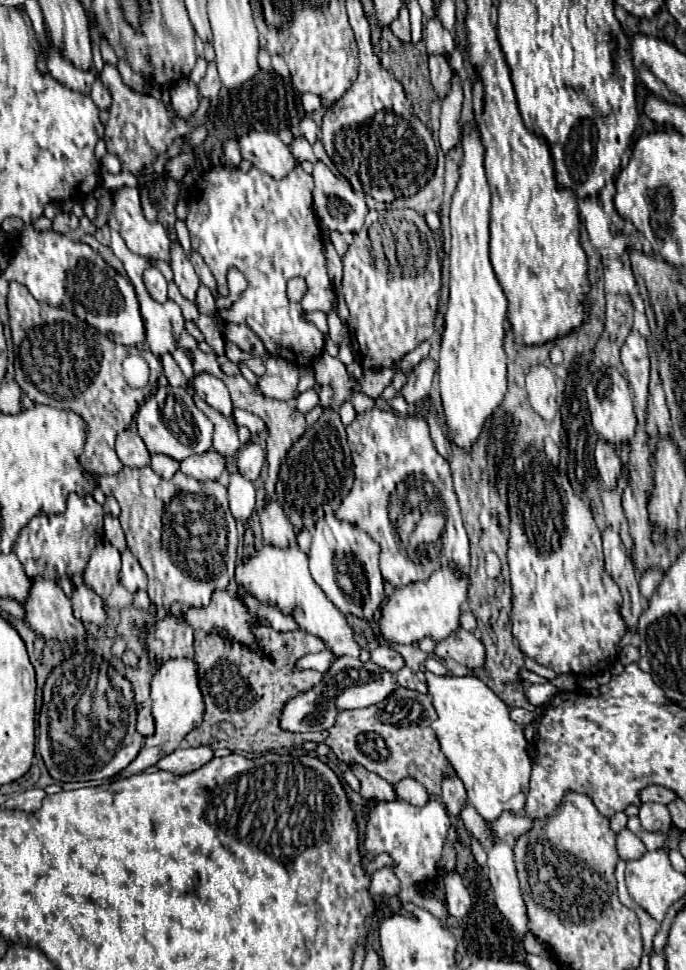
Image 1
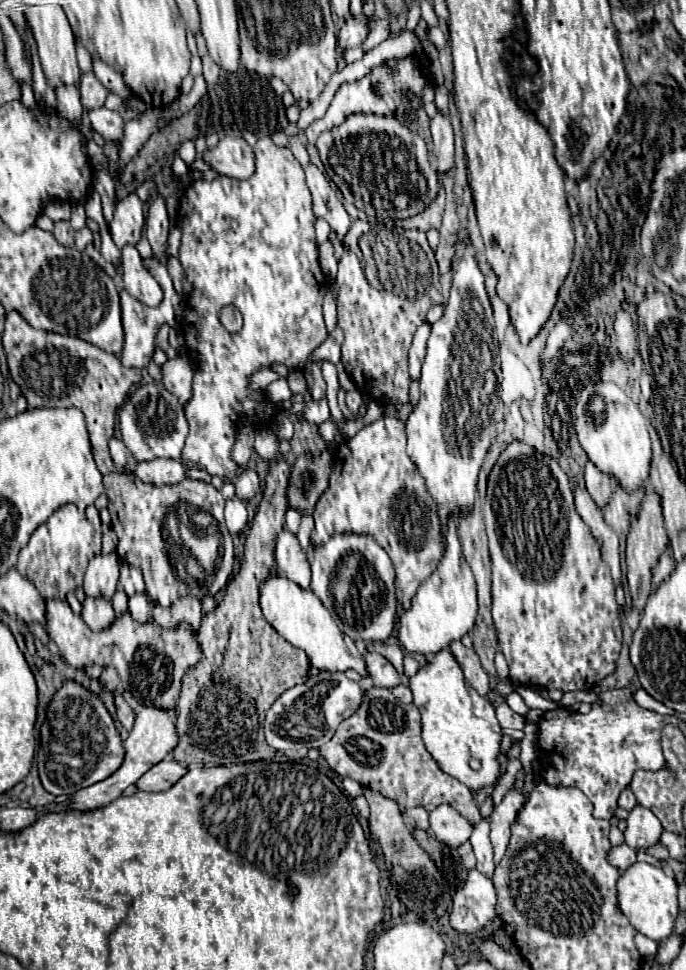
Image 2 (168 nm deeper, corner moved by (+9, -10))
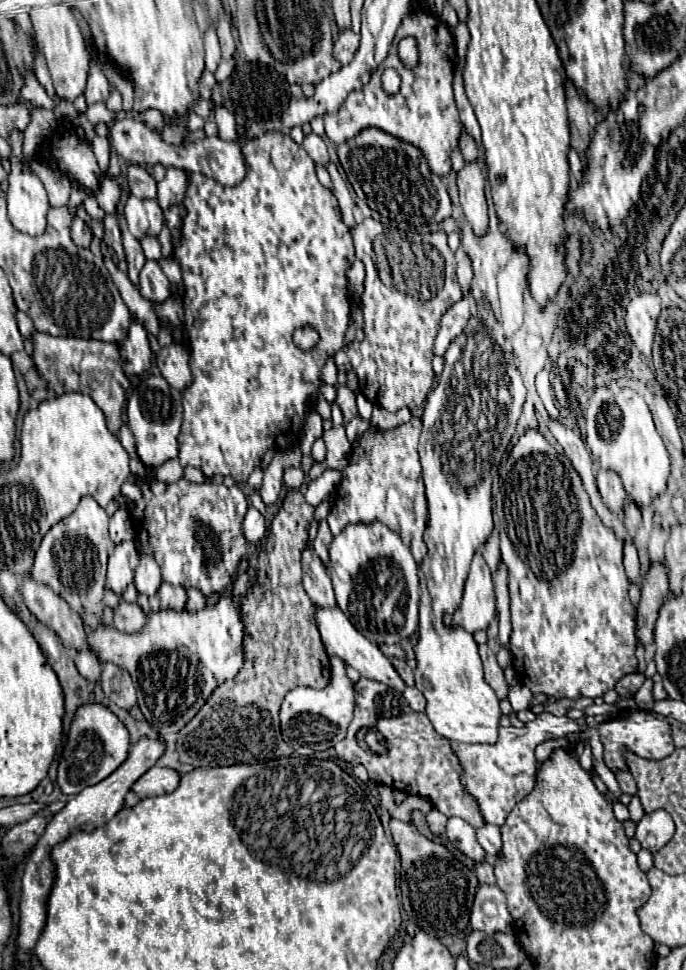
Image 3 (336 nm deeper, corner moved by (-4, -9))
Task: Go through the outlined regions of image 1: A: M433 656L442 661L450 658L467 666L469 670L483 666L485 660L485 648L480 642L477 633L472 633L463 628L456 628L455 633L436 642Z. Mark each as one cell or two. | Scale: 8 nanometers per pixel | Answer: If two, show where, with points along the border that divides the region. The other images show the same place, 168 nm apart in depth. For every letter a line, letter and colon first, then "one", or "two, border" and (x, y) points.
A: one

